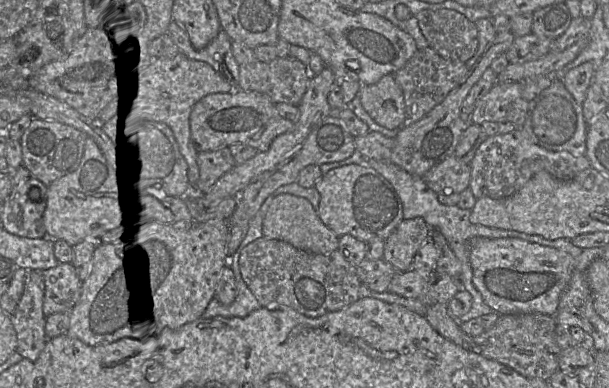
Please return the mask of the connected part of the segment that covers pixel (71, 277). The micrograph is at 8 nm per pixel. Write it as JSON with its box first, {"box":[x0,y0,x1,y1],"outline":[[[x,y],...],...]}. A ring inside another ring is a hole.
{"box":[41,263,82,317],"outline":[[[59,263],[41,272],[44,283],[43,313],[48,317],[58,312],[71,312],[78,302],[82,283],[72,263]]]}

